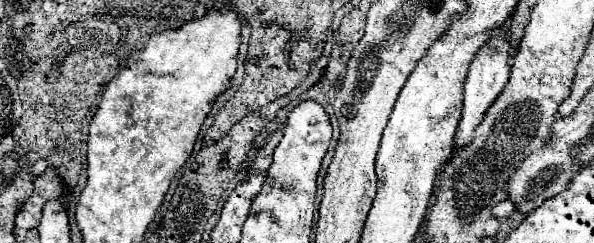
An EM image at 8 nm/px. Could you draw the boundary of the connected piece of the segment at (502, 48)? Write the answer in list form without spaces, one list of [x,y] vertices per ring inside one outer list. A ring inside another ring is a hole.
[[[497,28],[493,38],[489,40],[489,44],[481,48],[481,52],[475,56],[475,60],[469,68],[469,76],[465,82],[465,104],[463,104],[461,120],[459,120],[459,126],[455,132],[455,146],[453,146],[455,152],[461,148],[467,148],[467,144],[471,144],[471,140],[475,138],[477,124],[483,122],[487,108],[503,92],[507,80],[509,80],[509,38],[507,38],[507,28]]]

